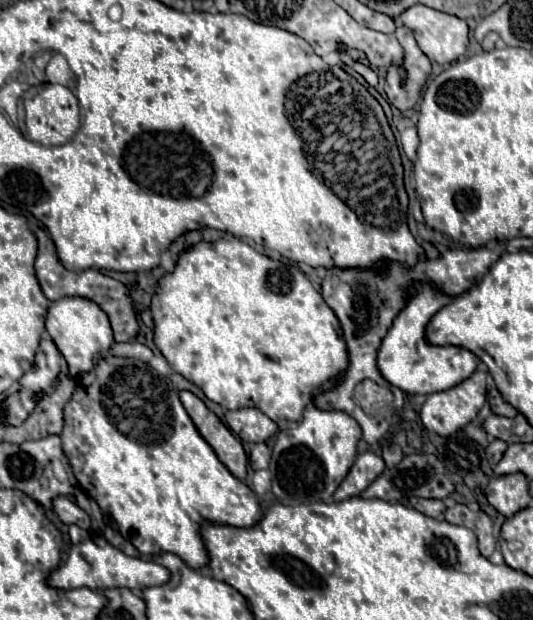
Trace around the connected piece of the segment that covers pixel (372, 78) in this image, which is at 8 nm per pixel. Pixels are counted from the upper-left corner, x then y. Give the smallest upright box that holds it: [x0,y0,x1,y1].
[353,62,379,87]

